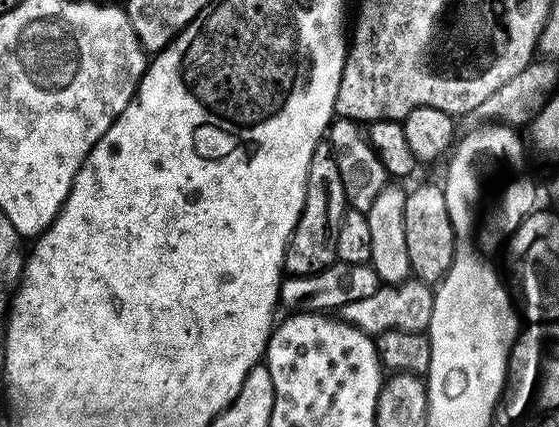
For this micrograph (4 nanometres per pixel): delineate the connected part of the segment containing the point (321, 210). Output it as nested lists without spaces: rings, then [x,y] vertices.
[[[321,143],[316,146],[310,159],[310,171],[306,175],[306,199],[296,230],[288,240],[288,249],[284,252],[285,270],[293,278],[311,278],[312,274],[330,267],[337,260],[335,244],[347,203],[346,191],[342,191],[342,179],[338,175],[338,163],[334,163],[334,155],[327,144]]]

